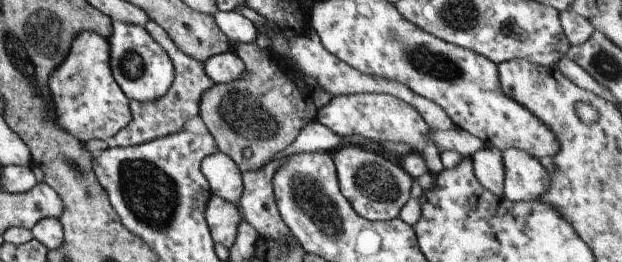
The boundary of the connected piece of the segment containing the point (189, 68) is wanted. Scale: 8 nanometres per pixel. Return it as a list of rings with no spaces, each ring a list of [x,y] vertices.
[[[148,20],[145,27],[147,32],[157,41],[171,57],[174,66],[174,79],[168,93],[153,102],[139,102],[129,100],[131,120],[125,128],[122,128],[114,137],[106,141],[109,147],[114,146],[137,146],[143,143],[175,134],[183,129],[184,123],[190,117],[199,115],[199,101],[203,93],[214,85],[213,81],[205,72],[202,62],[196,61],[188,54],[178,49],[172,38],[155,21]]]

